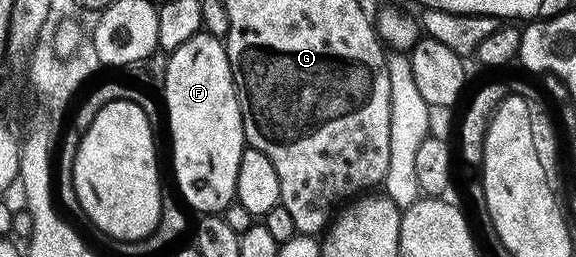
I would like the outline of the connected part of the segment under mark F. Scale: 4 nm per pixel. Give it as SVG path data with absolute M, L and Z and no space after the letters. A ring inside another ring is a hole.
M206 32L194 34L189 40L185 40L185 44L181 44L181 48L170 51L168 58L171 59L168 60L167 71L163 74L162 101L165 103L165 126L168 131L171 129L171 162L175 165L176 182L174 185L192 211L199 210L200 215L222 215L236 201L237 168L241 168L241 156L245 149L243 117L224 39Z

